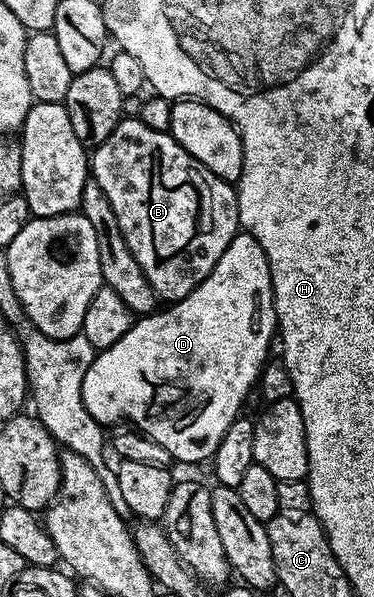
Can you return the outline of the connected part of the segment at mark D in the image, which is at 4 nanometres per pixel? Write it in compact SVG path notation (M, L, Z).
M239 231L238 235L232 238L232 242L228 242L228 250L220 254L220 262L216 262L214 269L183 300L175 300L163 308L166 308L163 312L155 310L135 319L134 325L130 327L128 334L124 334L124 338L120 338L120 342L103 348L97 353L88 368L88 374L84 374L84 386L82 387L84 406L99 424L109 426L109 424L118 424L121 420L131 420L134 423L131 425L137 431L143 436L150 436L156 442L160 442L160 446L164 446L164 450L168 450L168 454L175 461L179 460L182 464L198 464L201 460L209 461L213 457L214 452L220 446L220 438L228 434L228 426L232 426L232 422L239 419L241 412L238 411L241 410L250 387L253 389L259 383L259 376L271 355L269 354L270 343L273 340L275 343L276 340L278 315L274 309L274 287L270 277L268 258L264 250L260 250L260 242L256 242L256 238L252 238L250 233Z

